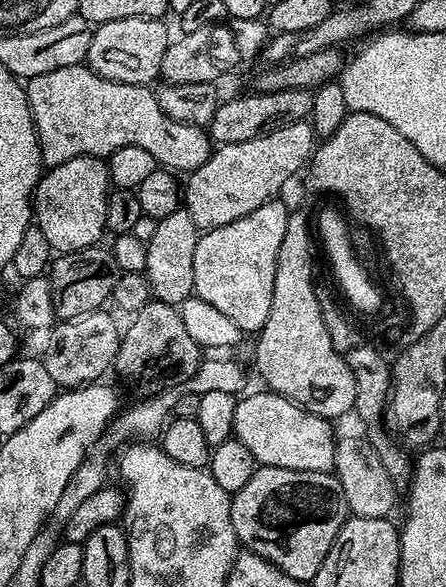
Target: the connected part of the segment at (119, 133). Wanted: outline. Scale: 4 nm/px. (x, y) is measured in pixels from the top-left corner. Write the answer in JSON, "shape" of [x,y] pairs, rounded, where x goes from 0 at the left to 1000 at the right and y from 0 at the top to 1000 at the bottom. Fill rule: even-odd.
{"shape":[[[193,109],[137,114],[128,121],[83,128],[58,140],[56,150],[70,184],[70,206],[87,230],[87,256],[99,283],[137,281],[148,273],[173,271],[175,266],[238,271],[271,250],[316,250],[323,257],[334,257],[334,264],[343,264],[350,283],[419,298],[430,288],[451,284],[451,278],[460,278],[460,271],[469,271],[478,259],[478,242],[466,221],[424,210],[397,210],[397,203],[379,203],[379,196],[361,189],[361,175],[352,175],[345,150],[247,138],[217,128]]]}

